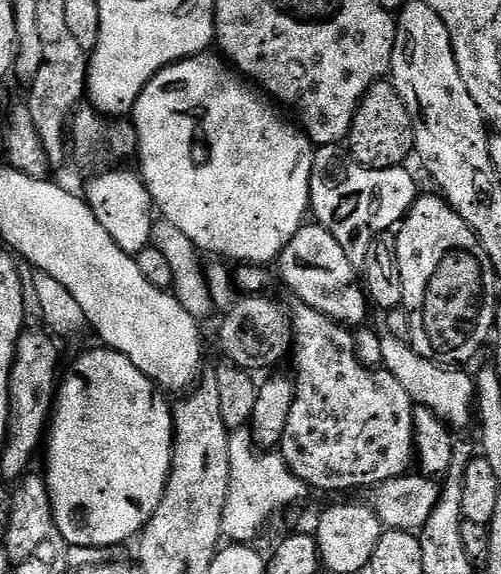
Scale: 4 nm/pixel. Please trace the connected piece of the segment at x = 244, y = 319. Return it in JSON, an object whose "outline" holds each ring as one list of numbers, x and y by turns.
{"outline":[[249,293,238,298,233,306,224,312,221,319,221,328,217,331,217,343,228,362,239,365,244,371,258,373,264,367,273,367,281,358,288,356,291,351,291,339,287,334,287,315,281,312,281,307,273,299,268,299,265,293]]}

